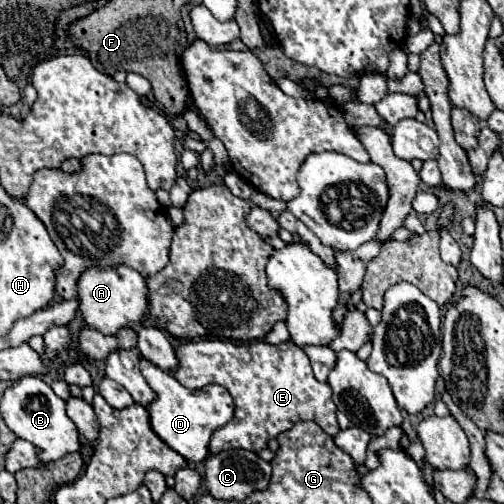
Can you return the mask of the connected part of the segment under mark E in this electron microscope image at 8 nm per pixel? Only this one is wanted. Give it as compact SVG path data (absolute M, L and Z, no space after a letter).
M203 339L187 341L179 345L175 353L179 365L171 375L181 385L199 389L203 385L217 383L223 385L235 401L233 419L211 435L209 451L213 455L227 449L259 451L269 439L275 439L277 433L291 429L303 419L315 421L329 435L339 433L331 389L313 377L309 357L297 345L293 345L293 341L274 345L263 341L231 343Z

